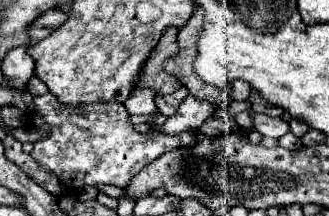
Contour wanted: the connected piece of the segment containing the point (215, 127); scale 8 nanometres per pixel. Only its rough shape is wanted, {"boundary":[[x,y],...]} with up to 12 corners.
{"boundary":[[211,116],[201,126],[207,136],[231,132],[233,120]]}

